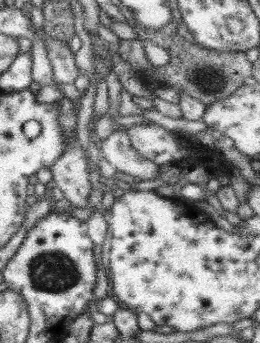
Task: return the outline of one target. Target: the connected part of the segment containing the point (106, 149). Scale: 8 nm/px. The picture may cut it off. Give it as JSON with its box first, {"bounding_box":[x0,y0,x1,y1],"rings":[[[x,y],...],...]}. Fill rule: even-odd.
{"bounding_box":[101,130,159,181],"rings":[[[115,130],[101,141],[101,154],[110,165],[137,181],[152,181],[159,176],[159,165],[142,157],[132,146],[125,131]]]}

